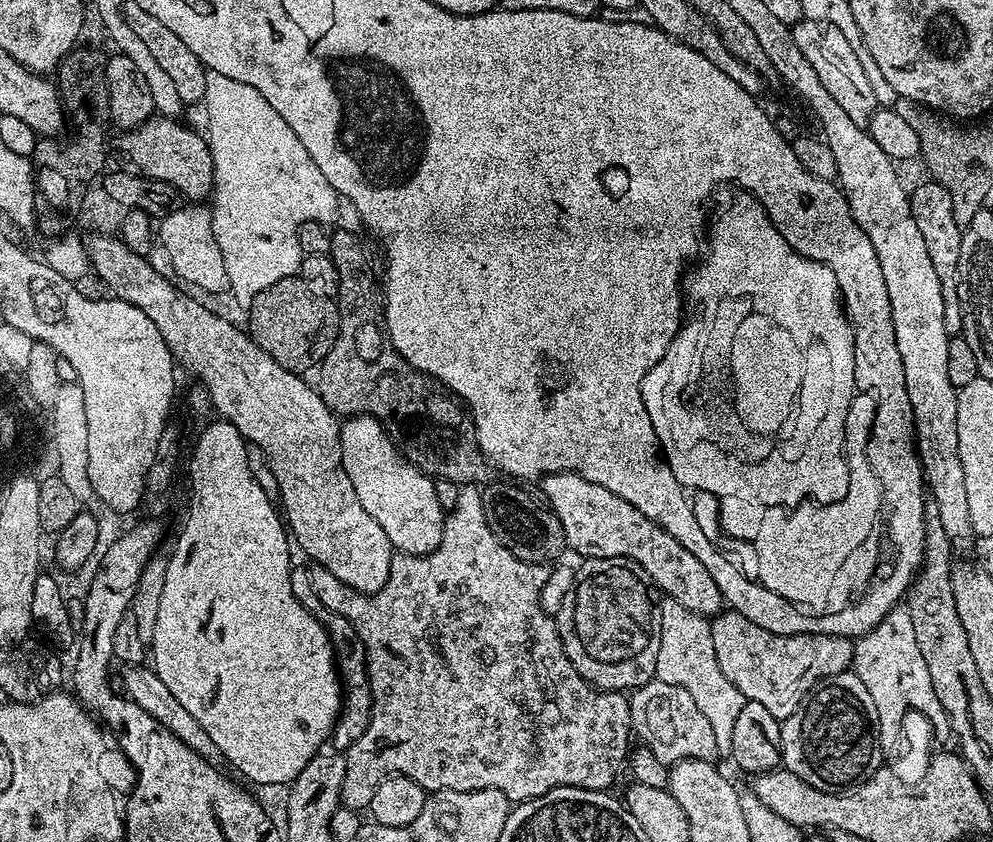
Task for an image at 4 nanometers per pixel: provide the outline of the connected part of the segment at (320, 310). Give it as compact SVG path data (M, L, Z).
M299 274L266 286L266 290L247 305L246 312L246 331L253 342L262 346L278 366L297 374L307 373L307 368L315 369L327 358L340 329L340 311L336 309L335 299L310 290Z

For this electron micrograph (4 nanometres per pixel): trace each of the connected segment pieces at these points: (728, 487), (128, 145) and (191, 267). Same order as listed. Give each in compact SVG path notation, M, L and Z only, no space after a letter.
M735 190L720 204L716 212L716 221L706 232L706 251L718 256L714 258L716 268L722 268L722 278L714 284L702 286L709 300L708 306L691 305L692 317L687 317L678 335L670 342L666 354L657 364L644 375L644 405L646 414L650 414L656 440L660 450L667 460L674 478L678 478L680 485L686 490L709 492L715 496L719 493L731 493L731 496L745 497L752 501L768 501L769 503L791 503L802 496L816 493L821 498L840 497L845 491L848 475L845 475L844 461L841 460L841 445L846 440L844 423L848 420L848 407L852 404L852 392L857 391L854 378L854 338L852 325L840 298L840 287L834 278L834 270L817 260L806 258L795 252L782 238L782 234L761 212L759 200L751 192Z
M153 115L142 126L121 131L116 148L124 159L123 167L135 176L165 180L180 191L181 197L188 199L189 196L192 199L189 201L204 202L211 197L212 185L216 182L212 151L208 149L208 141L201 133L199 136L194 129L180 122L170 116Z
M181 206L174 214L163 217L158 224L158 238L166 245L174 262L171 271L188 284L201 288L204 292L228 292L226 266L222 262L222 250L214 240L212 214L204 206Z

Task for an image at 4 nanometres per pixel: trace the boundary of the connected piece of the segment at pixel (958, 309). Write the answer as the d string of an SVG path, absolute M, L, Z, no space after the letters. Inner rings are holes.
M925 179L925 184L920 184L910 192L912 201L912 213L914 222L918 222L918 230L922 234L922 239L926 242L926 251L930 254L930 263L934 266L934 271L938 274L938 282L942 286L942 318L946 318L946 330L949 337L959 336L964 331L962 326L962 302L958 302L958 254L962 250L961 228L958 222L954 222L954 206L950 194L935 180Z

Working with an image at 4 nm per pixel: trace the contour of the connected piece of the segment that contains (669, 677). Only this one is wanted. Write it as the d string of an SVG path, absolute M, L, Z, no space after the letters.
M667 598L661 599L659 606L662 634L658 646L656 679L682 686L682 690L686 690L686 694L694 698L698 710L706 714L706 719L714 730L717 753L724 758L731 757L730 737L734 734L734 721L742 711L745 698L738 686L734 686L734 682L730 682L730 678L722 674L722 666L718 666L718 654L714 654L714 638L709 617L700 616L694 610L686 610L682 602Z

